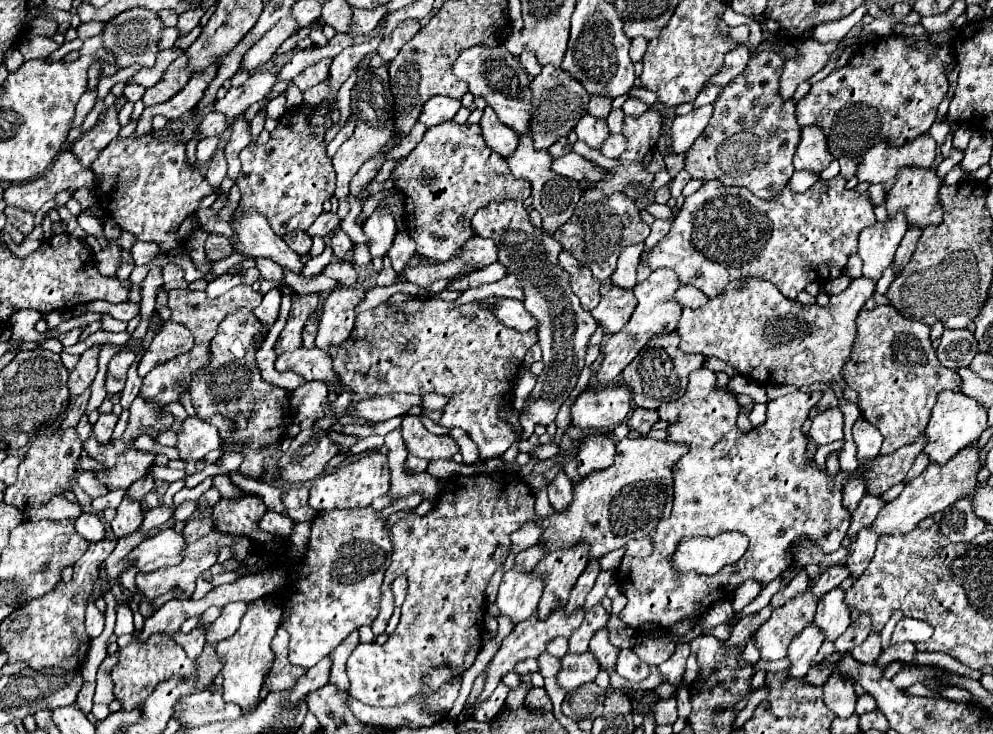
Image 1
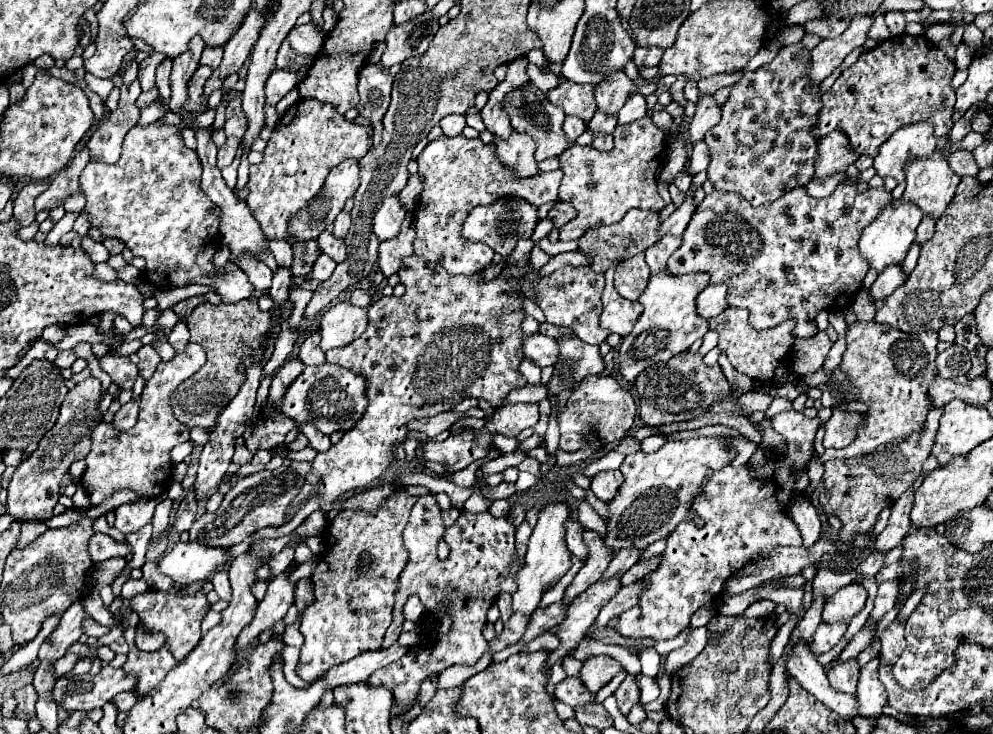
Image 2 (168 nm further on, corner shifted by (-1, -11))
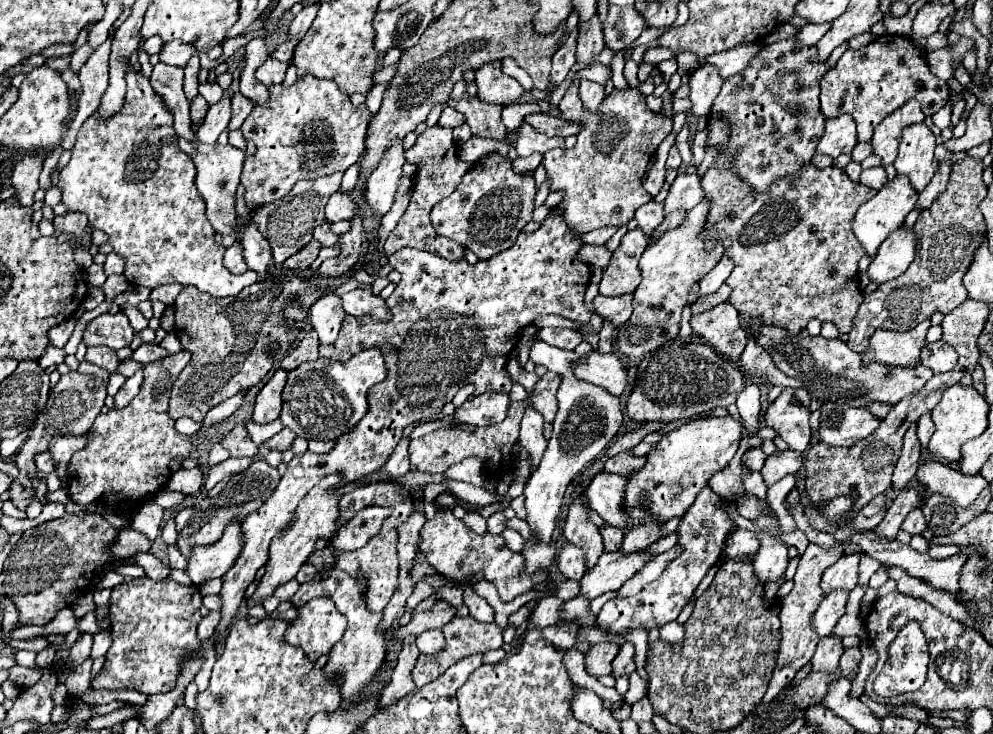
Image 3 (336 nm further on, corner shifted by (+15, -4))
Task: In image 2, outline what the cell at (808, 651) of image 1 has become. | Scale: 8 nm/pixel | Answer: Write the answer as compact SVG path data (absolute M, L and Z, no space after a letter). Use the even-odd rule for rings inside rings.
M820 623L816 633L812 635L812 643L810 643L810 651L814 657L818 657L822 651L830 651L838 641L840 637L846 633L846 627L840 627L840 625L826 625L826 623Z

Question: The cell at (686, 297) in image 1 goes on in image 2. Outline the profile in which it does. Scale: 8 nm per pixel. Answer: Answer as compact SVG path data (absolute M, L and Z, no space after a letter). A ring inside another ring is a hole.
M708 285L696 297L696 313L704 319L716 317L726 309L726 287L724 285Z

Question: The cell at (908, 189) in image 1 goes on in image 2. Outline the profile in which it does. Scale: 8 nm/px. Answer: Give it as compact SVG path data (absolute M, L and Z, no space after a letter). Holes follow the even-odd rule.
M934 153L928 159L912 159L904 173L906 191L902 199L916 203L924 215L940 219L960 183L960 177L950 171L944 155Z

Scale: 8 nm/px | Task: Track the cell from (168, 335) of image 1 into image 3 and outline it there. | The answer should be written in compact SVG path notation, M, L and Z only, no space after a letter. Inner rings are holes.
M182 350L144 366L144 384L138 396L126 408L96 418L88 446L76 452L68 464L68 490L72 502L86 506L104 500L100 504L119 508L126 502L142 502L146 496L152 496L166 486L172 476L172 460L184 462L192 450L190 436L178 434L174 420L168 414L172 384L188 362L190 354Z

